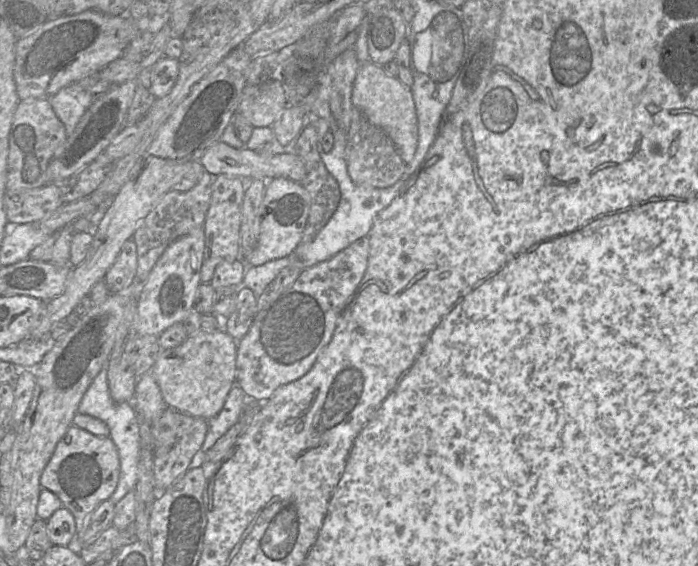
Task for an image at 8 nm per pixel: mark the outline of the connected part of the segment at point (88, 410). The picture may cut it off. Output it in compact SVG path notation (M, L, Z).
M108 364L101 369L83 395L77 413L98 418L110 429L109 437L116 445L120 459L118 485L109 499L116 505L128 492L133 491L137 484L140 459L139 415L134 408L134 401L117 403L113 400L109 392L107 373Z

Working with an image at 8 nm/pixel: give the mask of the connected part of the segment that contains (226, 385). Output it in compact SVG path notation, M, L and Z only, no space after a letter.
M199 330L178 347L161 350L150 372L155 378L167 407L195 418L210 420L218 415L233 388L237 385L238 341L227 332Z

